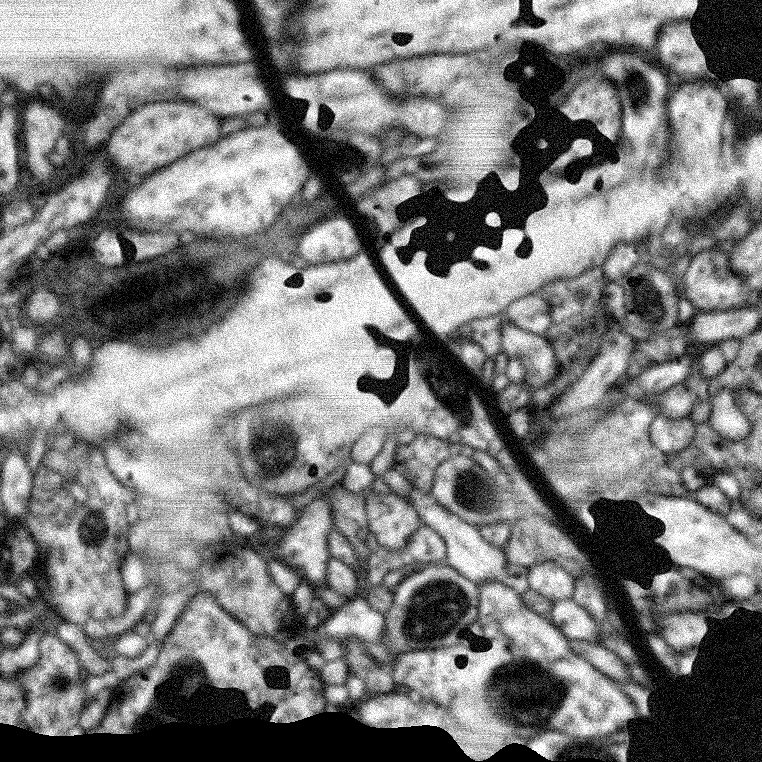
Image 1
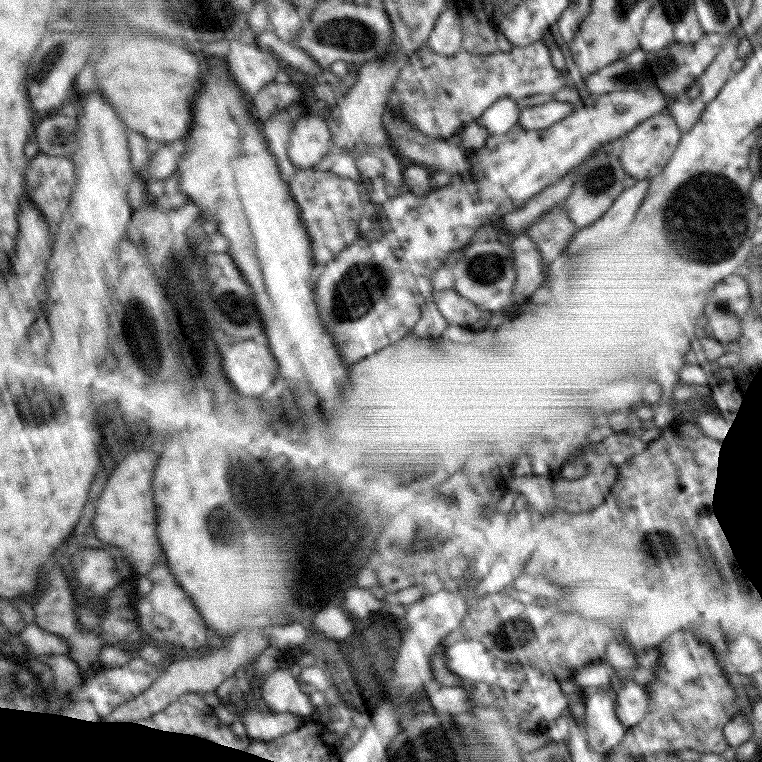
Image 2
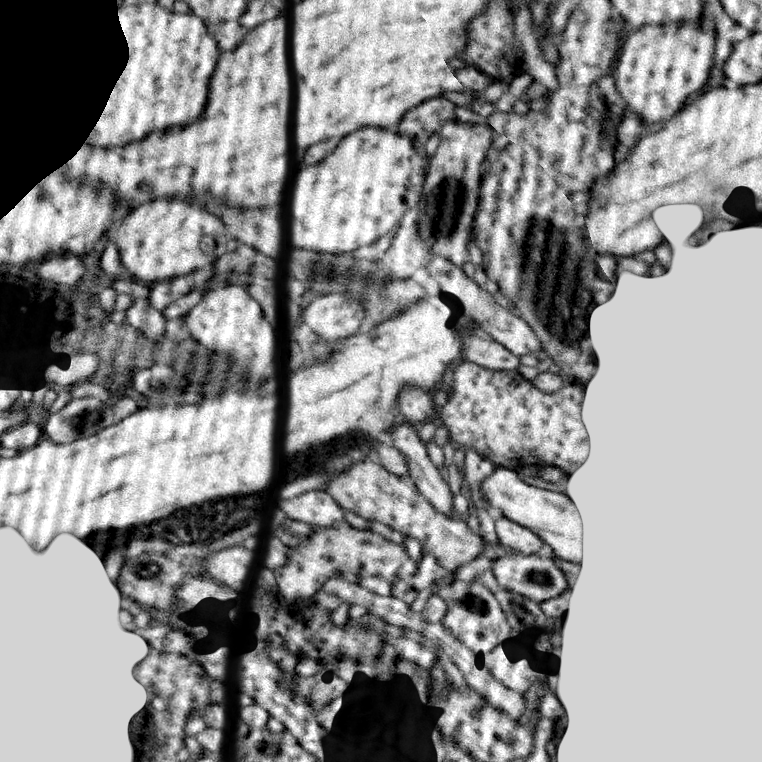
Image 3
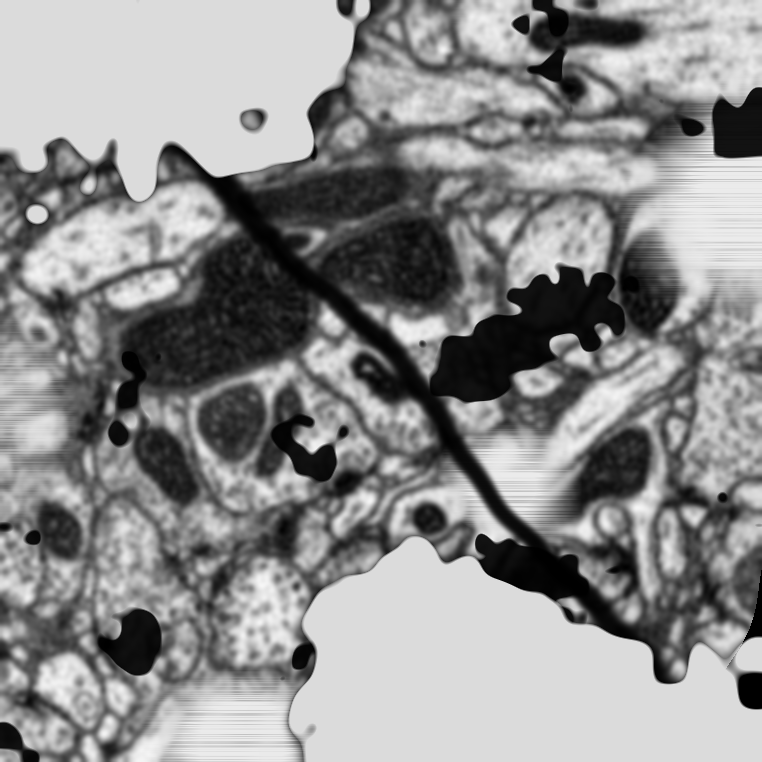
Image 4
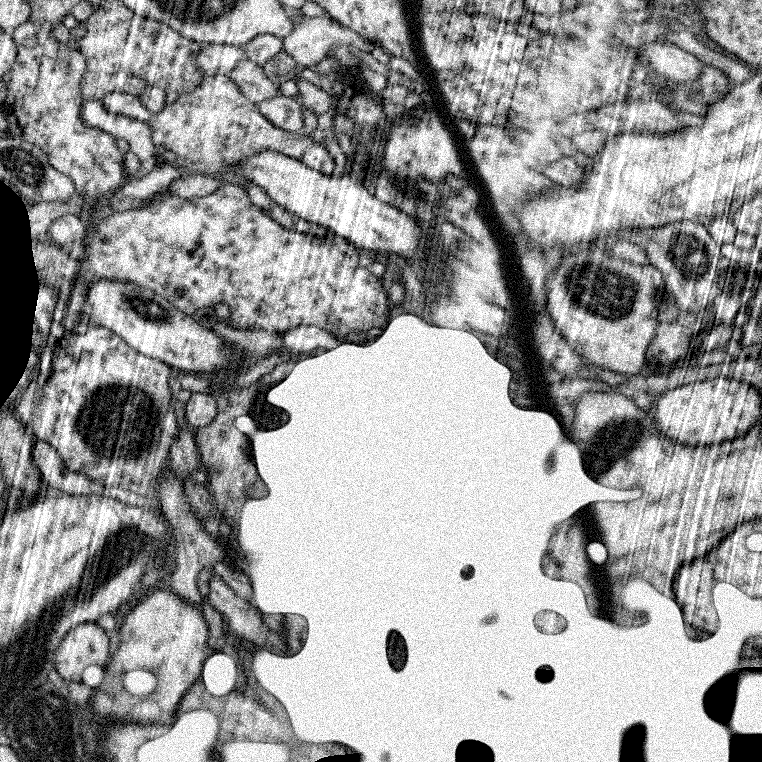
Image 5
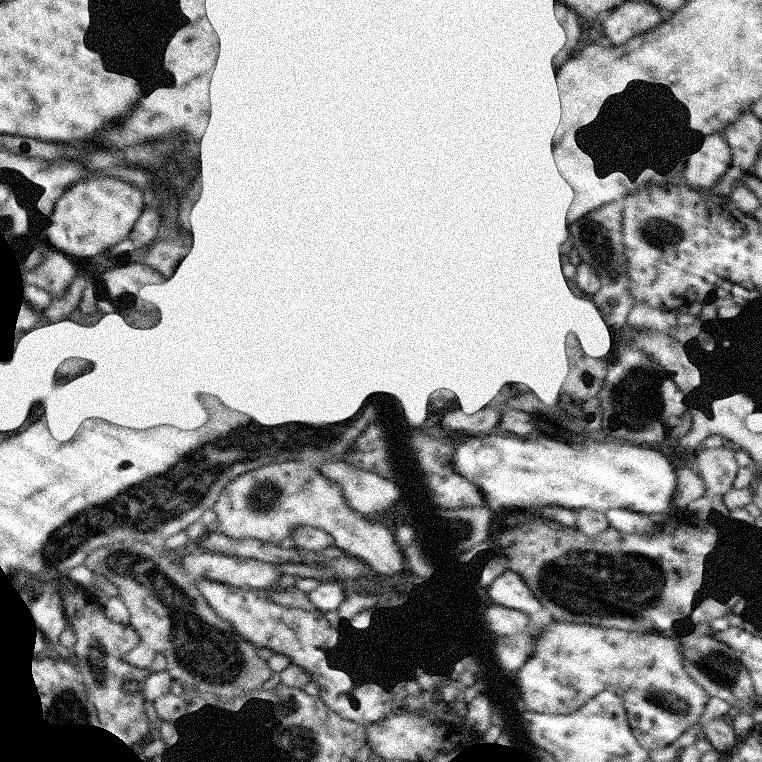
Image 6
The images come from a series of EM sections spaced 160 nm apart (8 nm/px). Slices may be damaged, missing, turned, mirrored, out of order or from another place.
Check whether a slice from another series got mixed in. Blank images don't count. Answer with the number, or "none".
none

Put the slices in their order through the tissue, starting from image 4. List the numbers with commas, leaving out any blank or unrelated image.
4, 2, 1, 6, 3, 5

